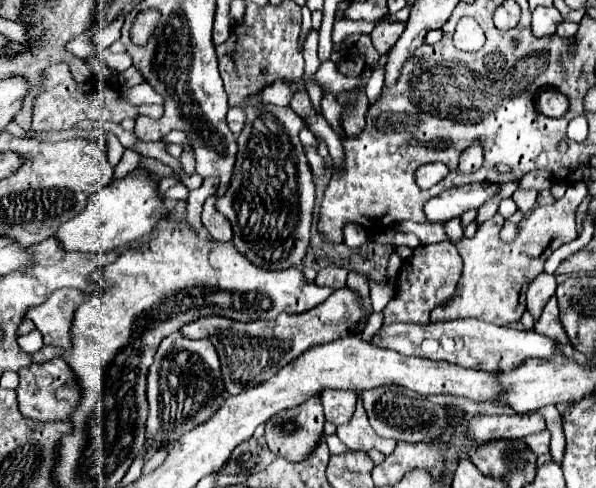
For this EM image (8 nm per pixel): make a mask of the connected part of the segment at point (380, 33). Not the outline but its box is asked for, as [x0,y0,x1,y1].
[370,20,404,54]

